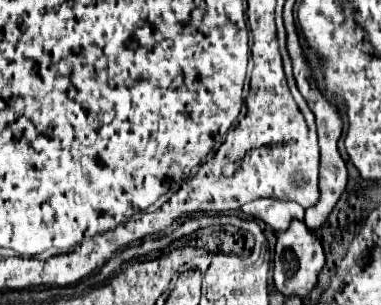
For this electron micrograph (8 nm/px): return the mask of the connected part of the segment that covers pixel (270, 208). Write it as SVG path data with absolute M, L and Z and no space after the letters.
M263 197L255 199L251 203L245 203L241 207L245 213L263 219L269 227L273 227L277 233L287 229L291 219L303 219L303 207L295 201L285 201L277 197Z

